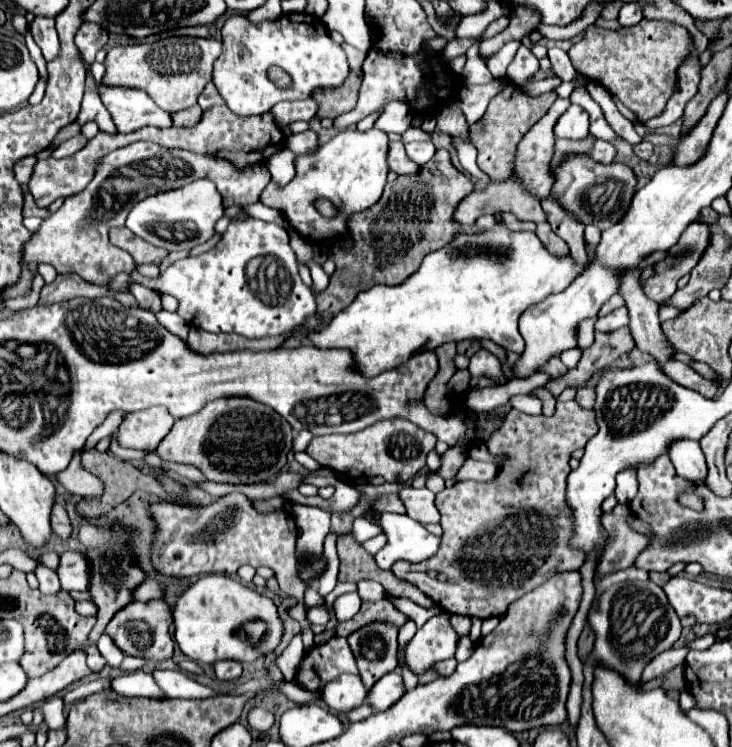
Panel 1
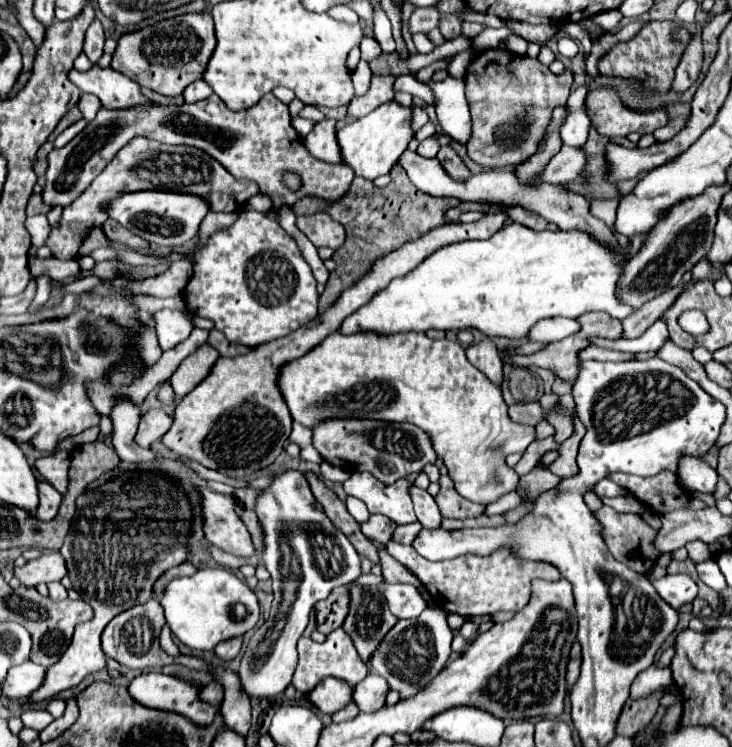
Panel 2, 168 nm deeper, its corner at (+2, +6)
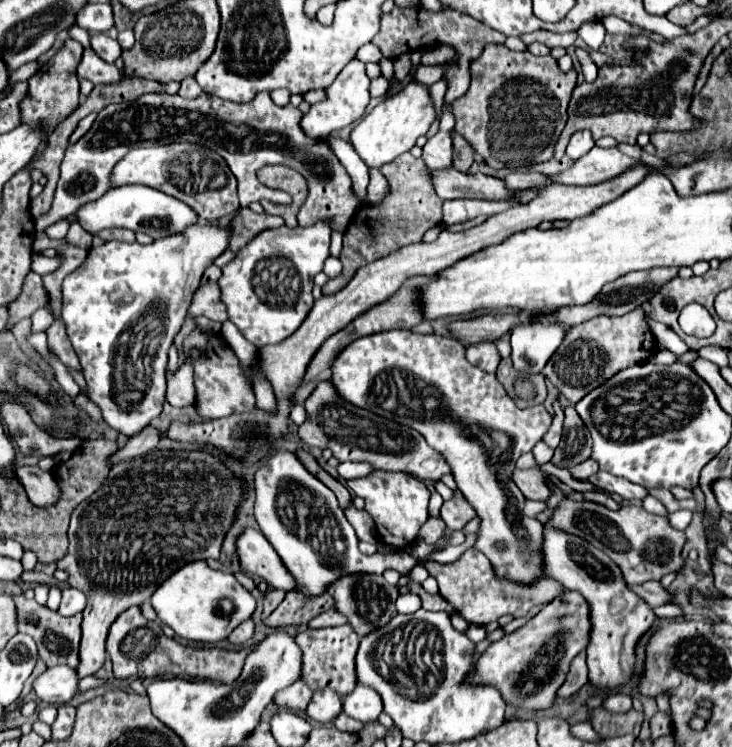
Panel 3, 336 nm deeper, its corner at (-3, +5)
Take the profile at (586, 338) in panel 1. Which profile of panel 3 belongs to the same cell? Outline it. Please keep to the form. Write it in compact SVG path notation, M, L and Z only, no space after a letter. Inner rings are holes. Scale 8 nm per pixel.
M554 322L550 326L516 326L510 336L514 368L526 376L542 372L548 358L566 338L566 332L568 326L562 326L560 322Z

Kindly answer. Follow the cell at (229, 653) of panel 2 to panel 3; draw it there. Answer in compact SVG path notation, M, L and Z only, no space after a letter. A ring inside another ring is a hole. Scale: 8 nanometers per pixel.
M246 620L246 622L242 622L242 624L228 636L228 642L230 642L232 646L242 646L244 642L248 642L248 640L252 638L252 634L254 634L254 622L252 622L252 620Z

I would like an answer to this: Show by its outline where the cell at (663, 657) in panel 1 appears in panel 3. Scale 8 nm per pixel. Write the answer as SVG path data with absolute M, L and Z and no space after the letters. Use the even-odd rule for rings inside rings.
M612 694L606 698L602 706L608 708L610 712L628 712L632 710L632 696L630 694Z

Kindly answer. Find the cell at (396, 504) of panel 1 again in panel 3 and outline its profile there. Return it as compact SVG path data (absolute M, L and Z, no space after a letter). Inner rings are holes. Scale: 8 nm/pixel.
M372 472L370 476L348 480L346 486L366 502L366 512L376 522L378 538L394 548L406 548L414 544L420 526L428 520L430 492L420 478L404 472Z

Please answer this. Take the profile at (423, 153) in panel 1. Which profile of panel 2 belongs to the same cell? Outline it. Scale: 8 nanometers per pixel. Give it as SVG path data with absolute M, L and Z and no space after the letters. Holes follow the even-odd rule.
M429 137L429 139L425 139L425 141L421 141L419 143L419 149L417 149L417 153L421 155L421 157L435 157L437 153L439 153L439 149L441 149L441 145L439 145L439 141L435 139L435 137Z

